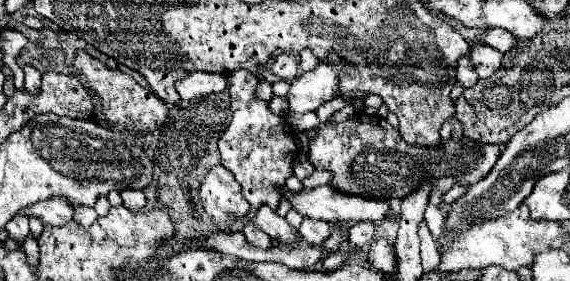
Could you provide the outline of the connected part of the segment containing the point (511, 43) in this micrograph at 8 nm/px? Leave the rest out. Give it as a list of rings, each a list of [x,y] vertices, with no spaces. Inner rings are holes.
[[[491,29],[487,35],[483,35],[483,37],[481,37],[481,41],[479,41],[479,43],[491,45],[491,47],[495,47],[497,51],[507,53],[507,51],[511,51],[511,49],[515,49],[515,47],[517,47],[519,39],[517,39],[515,35],[511,35],[509,31],[505,31],[505,29]]]

